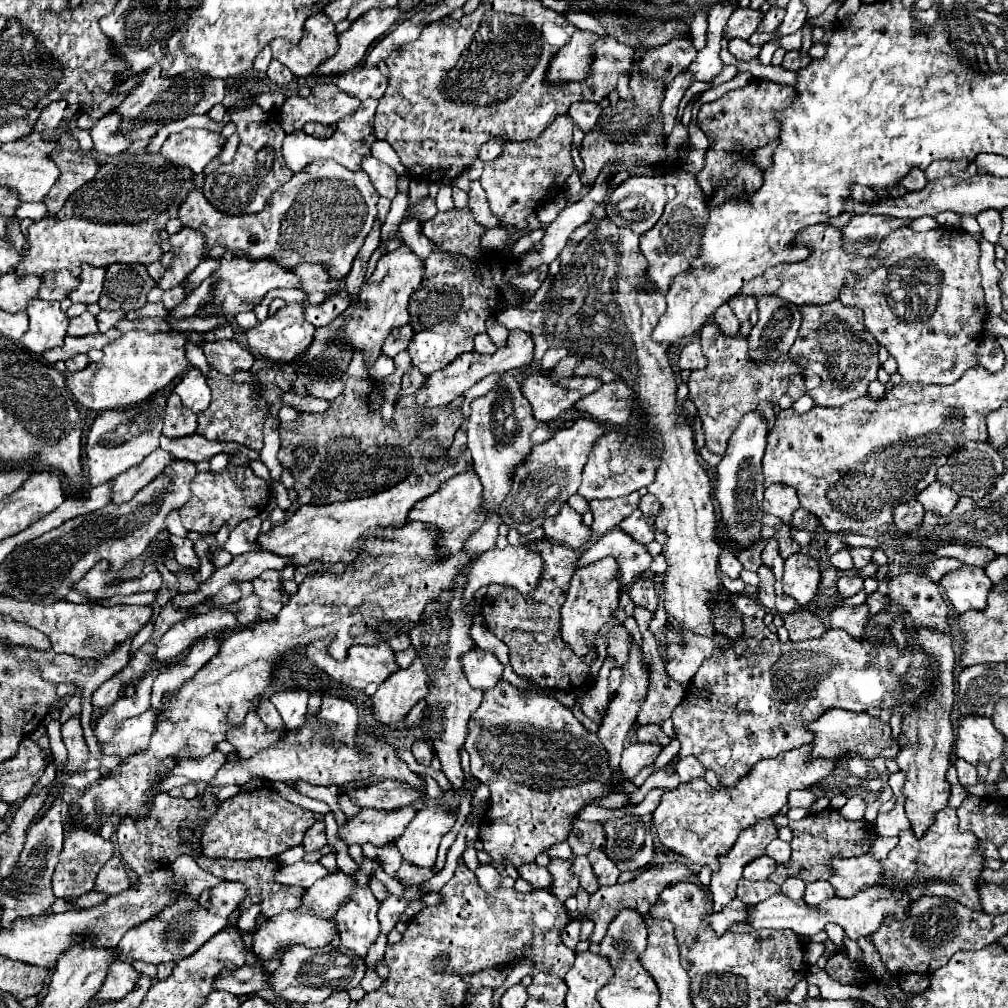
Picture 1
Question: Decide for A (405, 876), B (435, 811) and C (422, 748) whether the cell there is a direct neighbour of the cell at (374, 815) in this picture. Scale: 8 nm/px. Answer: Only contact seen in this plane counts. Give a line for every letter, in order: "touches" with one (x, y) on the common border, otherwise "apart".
A: apart
B: touches (406, 825)
C: apart

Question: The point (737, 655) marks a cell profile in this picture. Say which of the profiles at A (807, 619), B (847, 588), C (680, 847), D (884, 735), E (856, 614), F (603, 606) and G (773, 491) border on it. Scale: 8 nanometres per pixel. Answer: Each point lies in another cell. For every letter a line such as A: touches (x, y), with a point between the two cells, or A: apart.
A: touches (809, 638)
B: apart
C: touches (763, 759)
D: touches (820, 715)
E: touches (849, 633)
F: apart
G: apart

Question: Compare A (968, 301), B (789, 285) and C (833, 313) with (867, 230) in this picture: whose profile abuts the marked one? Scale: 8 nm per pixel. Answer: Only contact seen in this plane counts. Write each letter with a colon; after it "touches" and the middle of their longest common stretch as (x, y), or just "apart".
A: touches (885, 235)
B: touches (850, 252)
C: apart

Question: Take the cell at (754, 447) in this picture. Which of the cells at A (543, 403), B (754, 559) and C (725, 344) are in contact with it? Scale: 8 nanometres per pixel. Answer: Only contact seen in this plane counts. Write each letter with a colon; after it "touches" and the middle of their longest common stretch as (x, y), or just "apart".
A: apart
B: touches (748, 547)
C: touches (735, 429)

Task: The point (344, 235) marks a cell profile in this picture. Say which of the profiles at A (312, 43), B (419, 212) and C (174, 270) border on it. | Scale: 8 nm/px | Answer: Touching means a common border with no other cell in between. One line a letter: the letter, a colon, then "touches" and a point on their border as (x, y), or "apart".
A: apart
B: apart
C: touches (201, 234)

